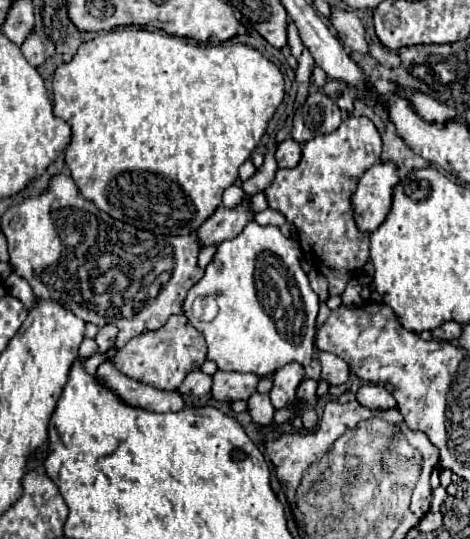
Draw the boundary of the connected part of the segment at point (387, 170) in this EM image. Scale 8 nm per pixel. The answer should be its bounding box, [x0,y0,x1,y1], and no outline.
[351,162,397,232]

